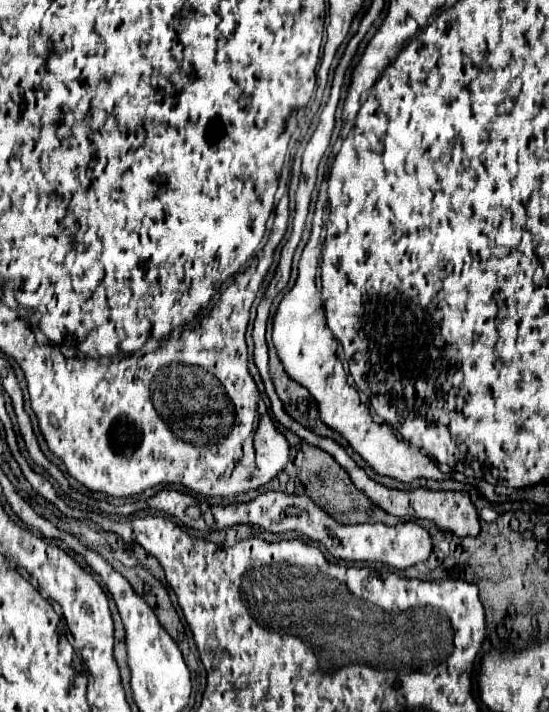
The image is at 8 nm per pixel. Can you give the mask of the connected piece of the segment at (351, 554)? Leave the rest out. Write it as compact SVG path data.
M268 490L258 494L252 502L244 504L226 504L226 514L218 514L216 528L230 528L236 524L254 524L262 526L268 532L288 532L296 530L310 540L322 542L334 558L348 560L348 562L384 562L396 570L404 570L428 560L432 552L430 536L424 528L406 522L398 526L386 524L338 524L324 508L314 504L314 500L306 494L286 494Z

